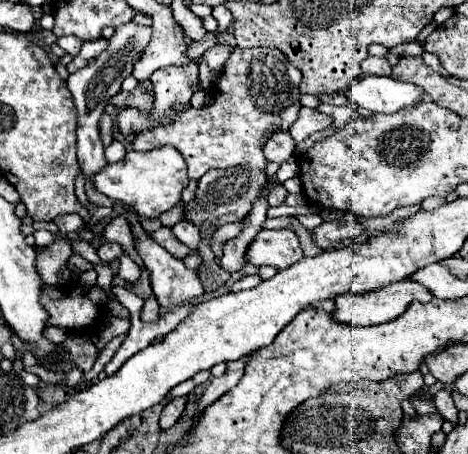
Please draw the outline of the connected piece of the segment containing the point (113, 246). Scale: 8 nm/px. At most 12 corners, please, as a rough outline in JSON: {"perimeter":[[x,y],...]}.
{"perimeter":[[103,243],[97,249],[101,261],[115,261],[123,255],[119,243]]}

